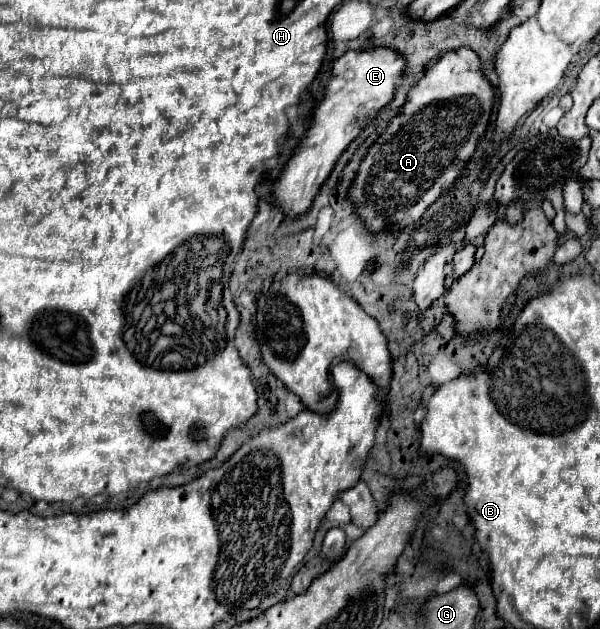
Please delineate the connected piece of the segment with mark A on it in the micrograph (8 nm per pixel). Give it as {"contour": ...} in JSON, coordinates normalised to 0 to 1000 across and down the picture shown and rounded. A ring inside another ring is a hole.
{"contour":[[[785,76],[752,79],[752,83],[738,86],[738,89],[732,92],[732,99],[725,99],[718,108],[712,108],[705,127],[685,140],[682,153],[678,153],[678,162],[675,162],[672,172],[668,172],[668,181],[662,181],[662,184],[652,191],[652,197],[645,200],[645,207],[642,207],[642,210],[625,223],[625,229],[615,235],[615,245],[612,245],[608,254],[602,258],[602,264],[598,264],[598,270],[595,270],[595,283],[592,283],[592,289],[588,289],[585,302],[582,302],[582,315],[585,315],[595,340],[608,350],[608,356],[612,356],[612,362],[615,362],[618,369],[665,366],[665,362],[675,362],[675,359],[688,356],[688,353],[698,350],[702,340],[722,324],[722,318],[738,305],[738,299],[742,299],[745,293],[755,293],[755,289],[762,289],[762,286],[768,283],[768,277],[772,277],[782,251],[785,251],[785,248],[792,245],[792,238],[795,238],[798,223],[808,216],[808,207],[812,207],[812,197],[815,197],[815,184],[818,184],[818,172],[822,172],[822,156],[825,156],[822,137],[815,134],[815,127],[808,124],[805,111],[798,108],[798,89],[795,89]]]}

